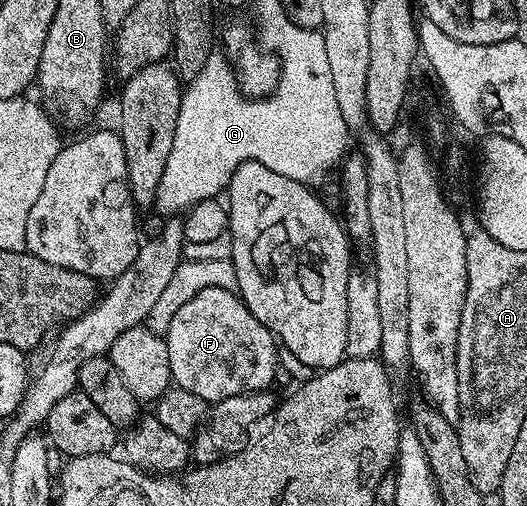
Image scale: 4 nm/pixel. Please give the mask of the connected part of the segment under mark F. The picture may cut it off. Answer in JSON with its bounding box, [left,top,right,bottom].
[163,288,278,404]

